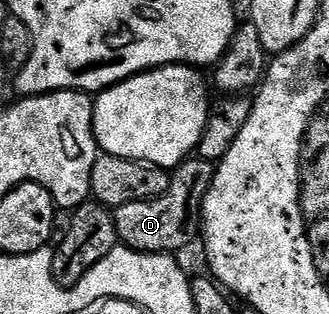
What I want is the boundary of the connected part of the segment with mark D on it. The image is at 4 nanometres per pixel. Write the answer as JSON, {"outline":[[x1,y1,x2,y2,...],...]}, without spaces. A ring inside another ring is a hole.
{"outline":[[189,157,175,168,172,184,162,197,150,201,134,201,115,208,116,237,123,246,144,251,147,255,180,253,183,247,197,242,202,231,204,198,216,175,216,167,207,159]]}

